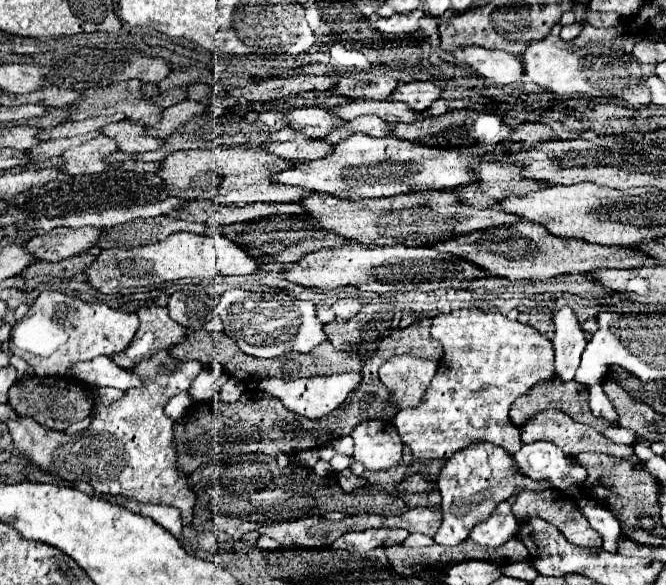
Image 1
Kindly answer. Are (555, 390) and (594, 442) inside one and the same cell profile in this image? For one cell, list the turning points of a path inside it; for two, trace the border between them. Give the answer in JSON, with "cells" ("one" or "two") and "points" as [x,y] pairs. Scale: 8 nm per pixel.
{"cells":"two","points":[[521,428],[530,417],[533,417],[533,414],[545,411],[546,409],[555,409],[567,413],[571,420],[589,425],[602,434]]}

